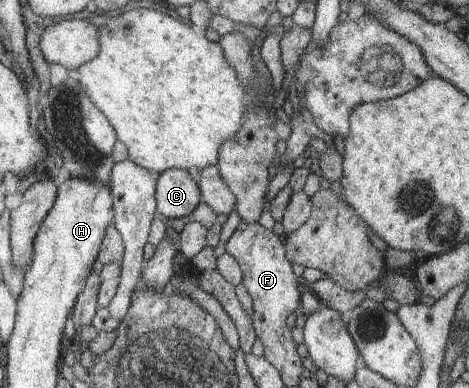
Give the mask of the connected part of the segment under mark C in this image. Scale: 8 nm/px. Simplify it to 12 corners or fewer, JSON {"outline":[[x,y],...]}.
{"outline":[[187,170],[156,176],[156,212],[187,217],[202,203]]}

